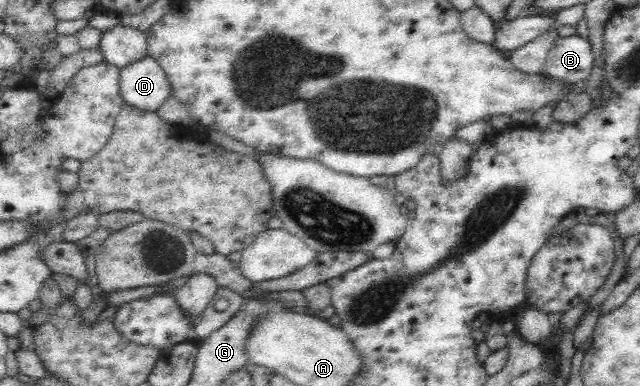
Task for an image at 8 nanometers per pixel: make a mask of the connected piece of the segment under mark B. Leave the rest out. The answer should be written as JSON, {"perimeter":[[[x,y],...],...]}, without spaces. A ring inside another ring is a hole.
{"perimeter":[[[576,34],[556,40],[547,53],[544,70],[560,81],[578,84],[590,75],[593,63],[591,43]]]}

